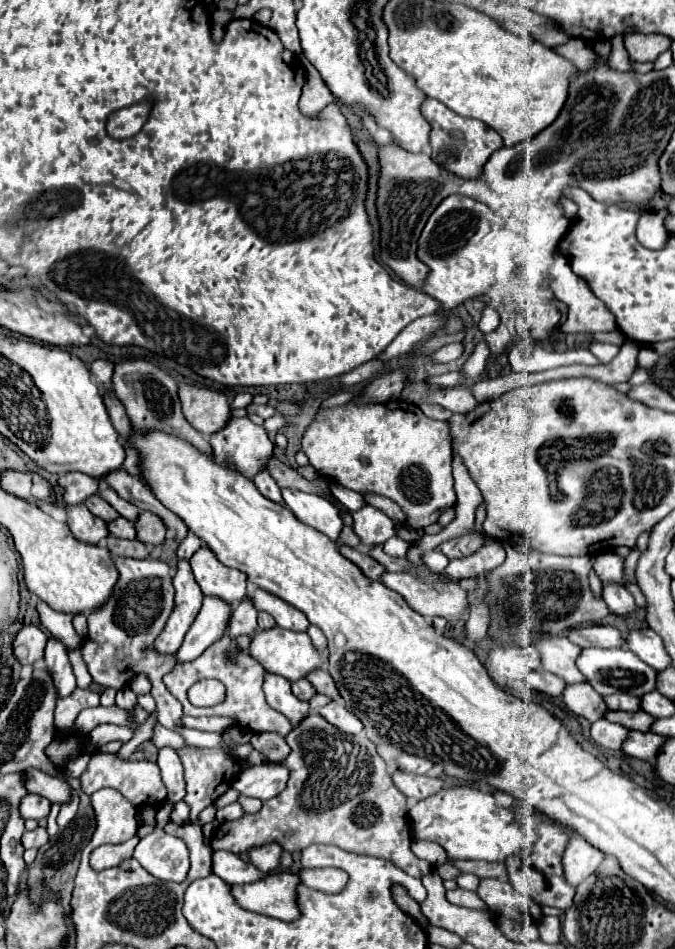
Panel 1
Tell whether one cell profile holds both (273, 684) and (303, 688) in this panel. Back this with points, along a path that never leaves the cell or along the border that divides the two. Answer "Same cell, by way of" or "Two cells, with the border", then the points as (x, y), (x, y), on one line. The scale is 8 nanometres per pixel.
Two cells, with the border (292, 682), (292, 693), (294, 693), (294, 695), (298, 697), (300, 701), (309, 702)

